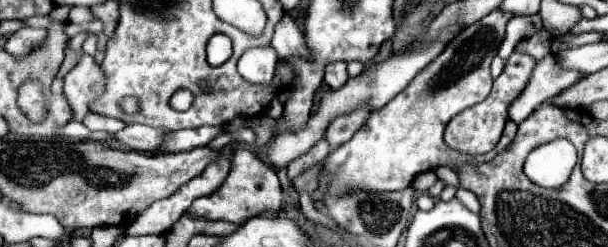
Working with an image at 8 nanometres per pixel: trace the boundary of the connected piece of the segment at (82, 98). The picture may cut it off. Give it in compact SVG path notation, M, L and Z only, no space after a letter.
M83 56L81 62L65 76L63 92L75 110L75 120L83 120L89 112L89 102L103 92L103 72L93 62L93 56Z

